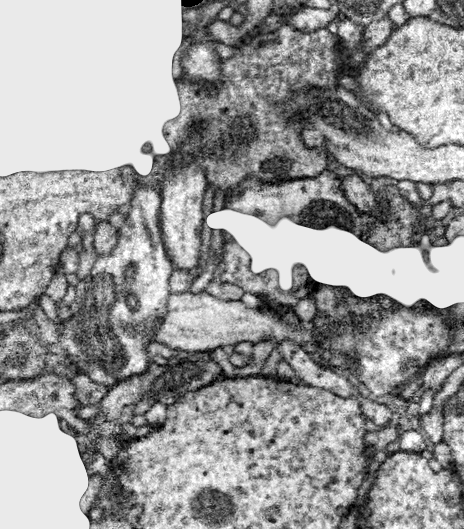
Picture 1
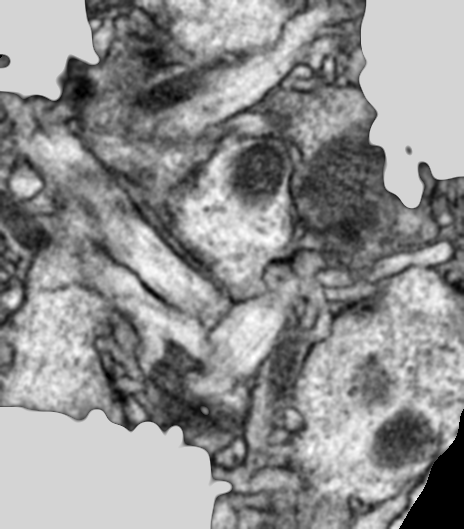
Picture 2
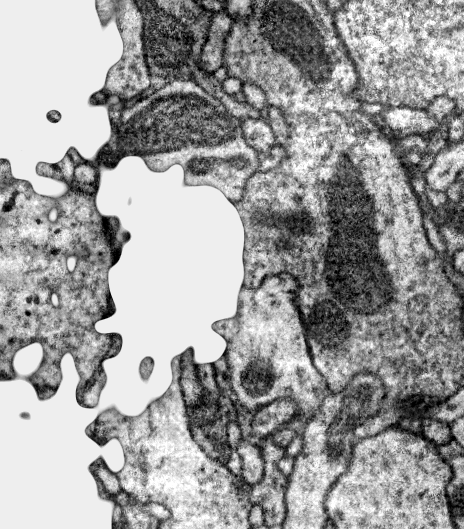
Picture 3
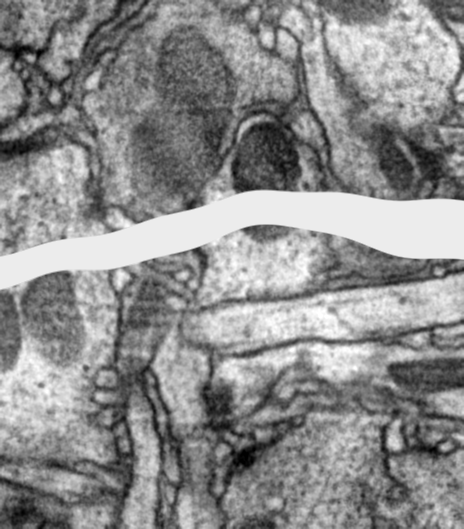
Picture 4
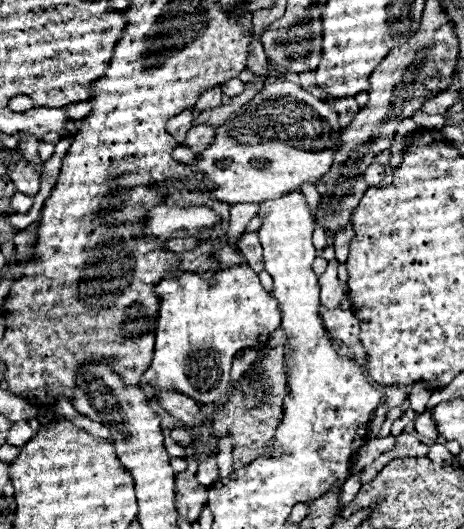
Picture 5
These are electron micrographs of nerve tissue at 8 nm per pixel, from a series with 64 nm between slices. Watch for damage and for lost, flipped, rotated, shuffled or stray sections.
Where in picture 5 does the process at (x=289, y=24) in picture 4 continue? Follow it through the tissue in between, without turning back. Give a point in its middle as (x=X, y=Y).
(x=190, y=499)

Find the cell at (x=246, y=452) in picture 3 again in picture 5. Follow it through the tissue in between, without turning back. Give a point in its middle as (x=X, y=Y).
(x=207, y=469)

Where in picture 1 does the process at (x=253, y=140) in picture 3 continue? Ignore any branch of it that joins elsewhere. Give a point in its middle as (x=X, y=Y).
(x=106, y=237)

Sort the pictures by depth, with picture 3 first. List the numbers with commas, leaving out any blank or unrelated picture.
3, 5, 1, 2, 4

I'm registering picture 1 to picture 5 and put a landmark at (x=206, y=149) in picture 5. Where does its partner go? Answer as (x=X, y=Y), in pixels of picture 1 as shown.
(x=115, y=252)

